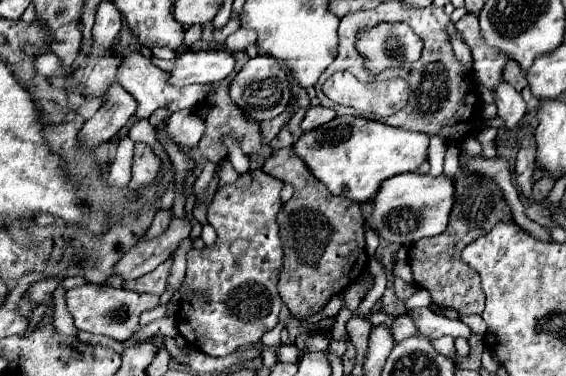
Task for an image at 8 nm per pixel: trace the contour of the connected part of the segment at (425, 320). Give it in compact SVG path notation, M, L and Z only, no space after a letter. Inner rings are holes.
M421 309L419 315L415 317L415 323L417 323L419 333L427 335L429 339L439 339L445 335L467 339L471 335L471 329L465 323L461 323L457 319L449 319L449 317L435 313L431 309Z

